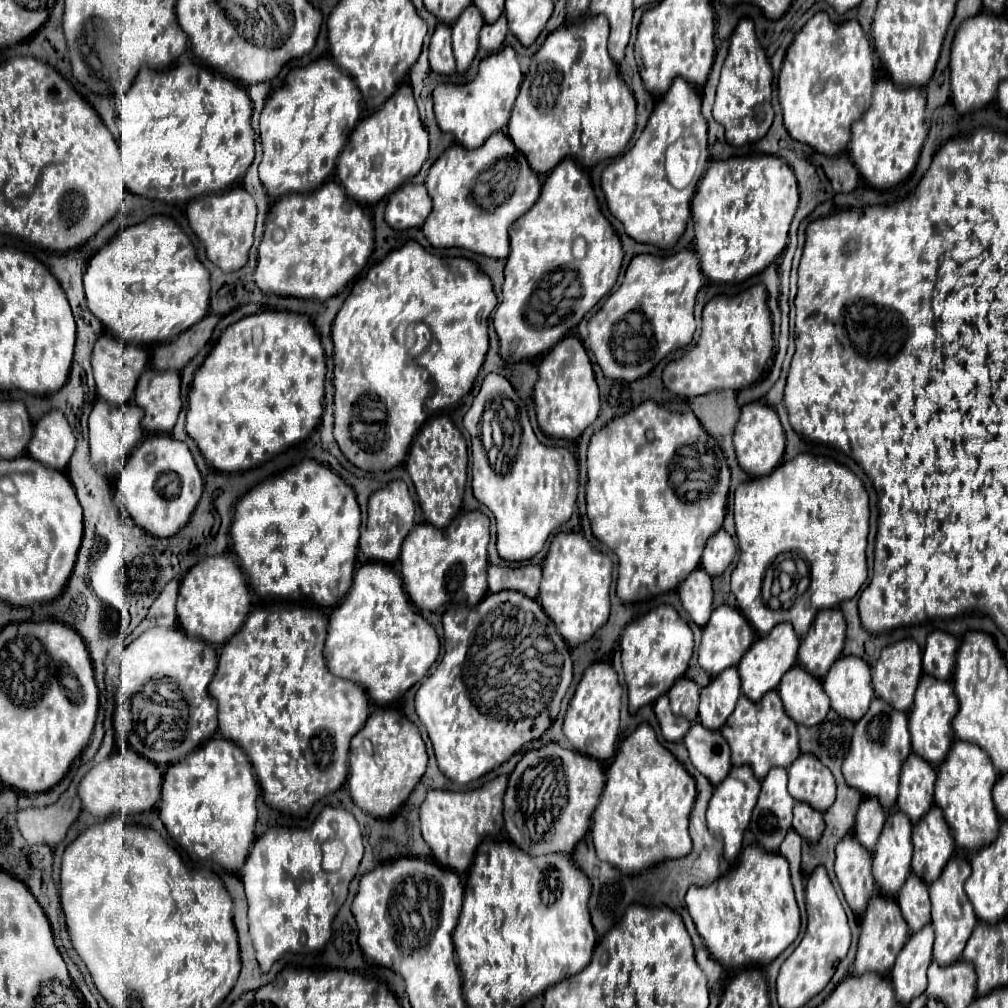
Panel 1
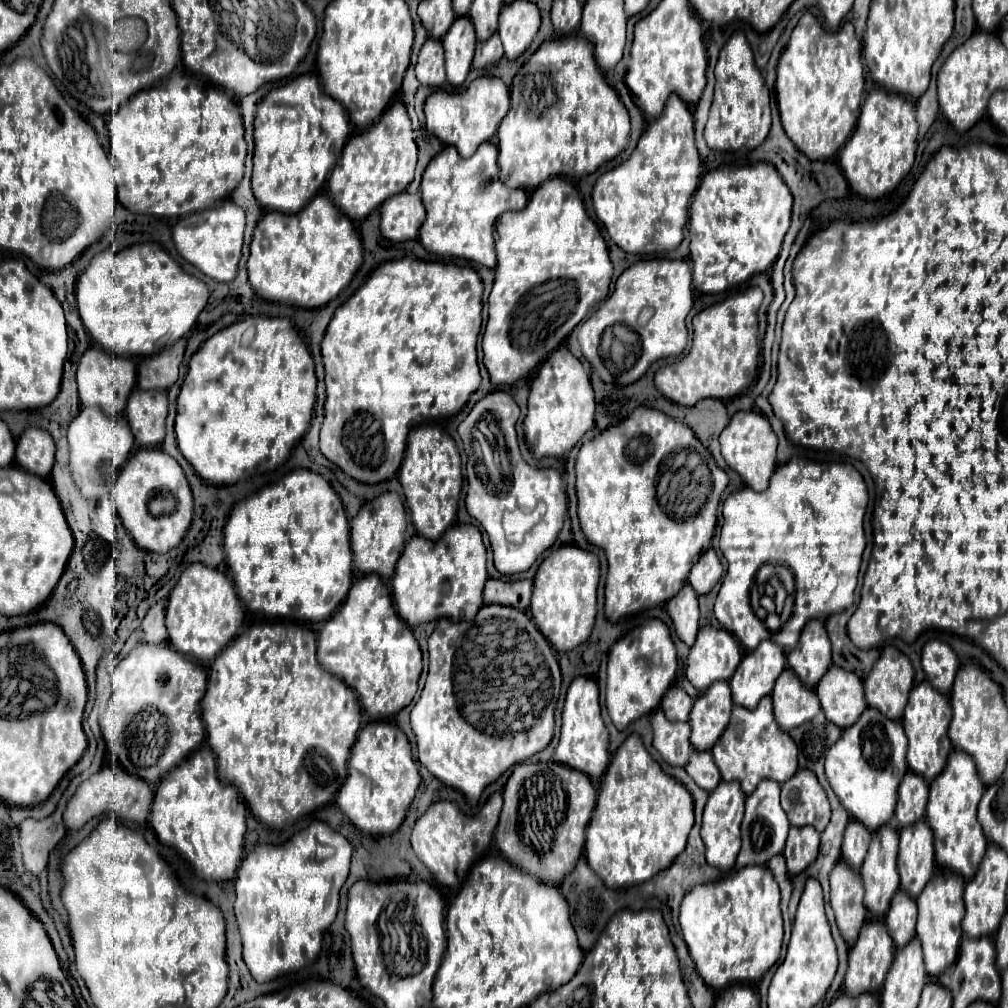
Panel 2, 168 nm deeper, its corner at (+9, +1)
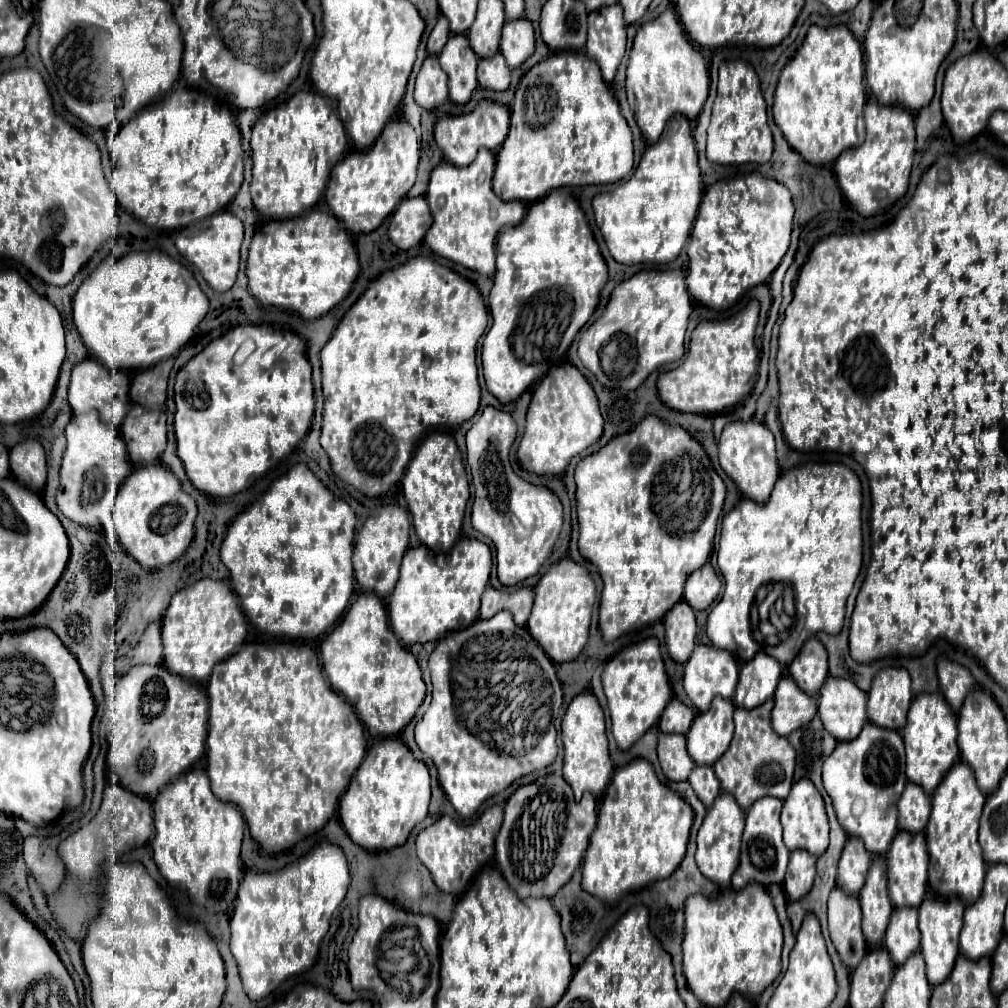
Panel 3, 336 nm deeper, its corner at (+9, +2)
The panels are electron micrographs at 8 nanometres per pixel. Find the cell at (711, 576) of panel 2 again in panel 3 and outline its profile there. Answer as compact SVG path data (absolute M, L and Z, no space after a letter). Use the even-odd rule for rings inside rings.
M707 562L693 576L689 576L689 580L685 584L683 600L693 610L707 610L719 596L719 590L721 590L721 580L717 578L713 566Z

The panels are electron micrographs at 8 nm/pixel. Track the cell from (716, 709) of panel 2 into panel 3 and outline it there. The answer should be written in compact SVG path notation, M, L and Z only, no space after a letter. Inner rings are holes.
M713 700L713 708L695 718L687 736L687 752L697 766L713 766L729 748L733 736L733 702Z

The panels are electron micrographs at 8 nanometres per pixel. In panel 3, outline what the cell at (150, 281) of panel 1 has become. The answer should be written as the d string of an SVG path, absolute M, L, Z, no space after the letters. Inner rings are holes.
M131 252L121 260L101 262L91 276L79 286L73 298L73 322L95 360L101 360L111 370L123 370L130 379L140 370L147 370L161 360L175 358L191 340L197 324L209 312L209 300L199 288L195 276L165 252Z

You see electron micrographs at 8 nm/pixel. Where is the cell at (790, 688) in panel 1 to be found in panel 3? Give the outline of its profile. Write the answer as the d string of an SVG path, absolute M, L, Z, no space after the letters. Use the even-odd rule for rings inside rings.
M789 676L779 680L773 700L773 730L779 736L789 736L817 714L817 700L805 696Z

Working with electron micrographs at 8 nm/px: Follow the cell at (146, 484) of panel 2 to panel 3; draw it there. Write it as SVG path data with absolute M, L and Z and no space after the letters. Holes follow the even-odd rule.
M161 464L139 466L129 474L129 480L125 480L125 484L121 486L121 492L117 492L115 496L111 540L117 542L129 556L133 556L135 562L139 562L145 570L155 570L155 568L175 562L177 558L185 554L195 534L195 528L193 528L195 516L197 516L195 500L181 490L181 484L171 470L167 470Z

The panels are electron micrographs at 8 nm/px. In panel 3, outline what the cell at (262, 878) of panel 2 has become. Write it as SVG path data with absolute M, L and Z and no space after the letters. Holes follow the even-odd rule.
M321 842L297 864L291 864L279 872L245 872L235 912L231 916L231 952L239 968L243 990L251 1000L261 1000L273 992L283 980L307 972L319 954L323 936L329 930L329 920L339 902L345 898L349 886L349 868L341 848Z

